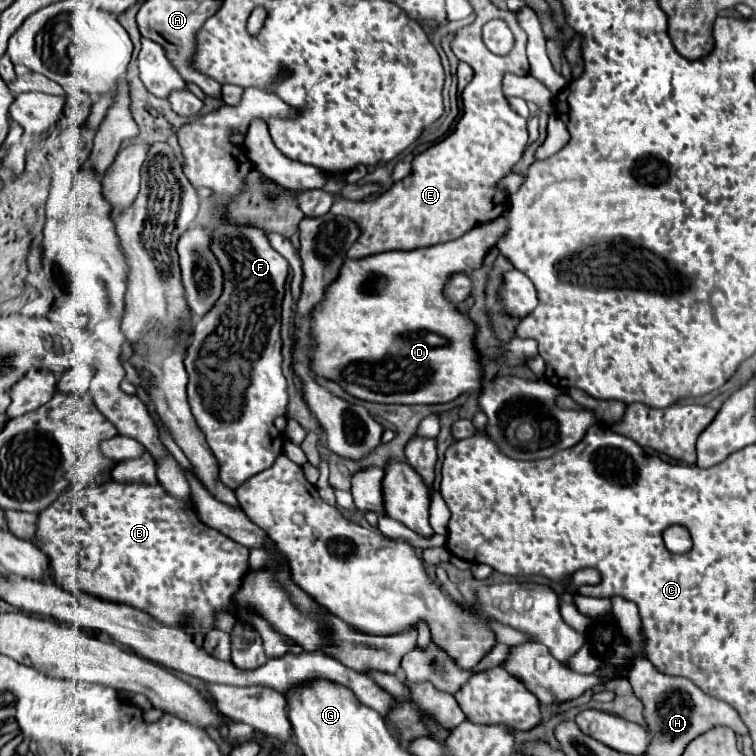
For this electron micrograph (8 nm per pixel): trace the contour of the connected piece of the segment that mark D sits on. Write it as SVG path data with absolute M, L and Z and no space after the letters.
M506 219L476 225L462 237L414 251L386 251L360 259L346 259L338 277L326 289L326 297L312 311L312 339L314 349L310 353L310 369L316 377L336 381L346 393L362 401L372 403L406 403L406 405L430 405L448 403L460 393L478 391L482 387L478 355L472 347L474 325L472 321L454 309L444 295L444 283L452 273L468 273L482 265L482 259L490 247L506 231Z

